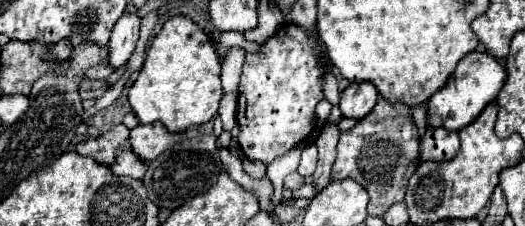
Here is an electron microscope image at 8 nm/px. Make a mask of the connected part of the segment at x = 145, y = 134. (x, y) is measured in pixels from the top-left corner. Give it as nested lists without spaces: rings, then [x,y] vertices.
[[[138,124],[134,130],[130,130],[132,152],[142,162],[152,162],[158,154],[162,154],[162,150],[168,150],[182,138],[184,134],[172,134],[164,130],[162,124]]]

